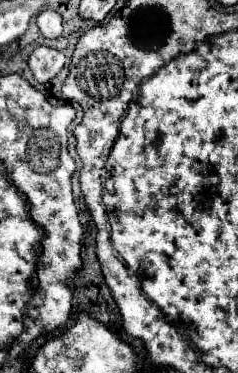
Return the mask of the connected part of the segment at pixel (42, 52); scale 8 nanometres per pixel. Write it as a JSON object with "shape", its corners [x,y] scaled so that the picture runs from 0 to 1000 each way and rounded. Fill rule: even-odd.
{"shape":[[[164,123],[122,150],[122,182],[164,220],[206,220],[231,209],[273,172],[273,145],[197,123]]]}

